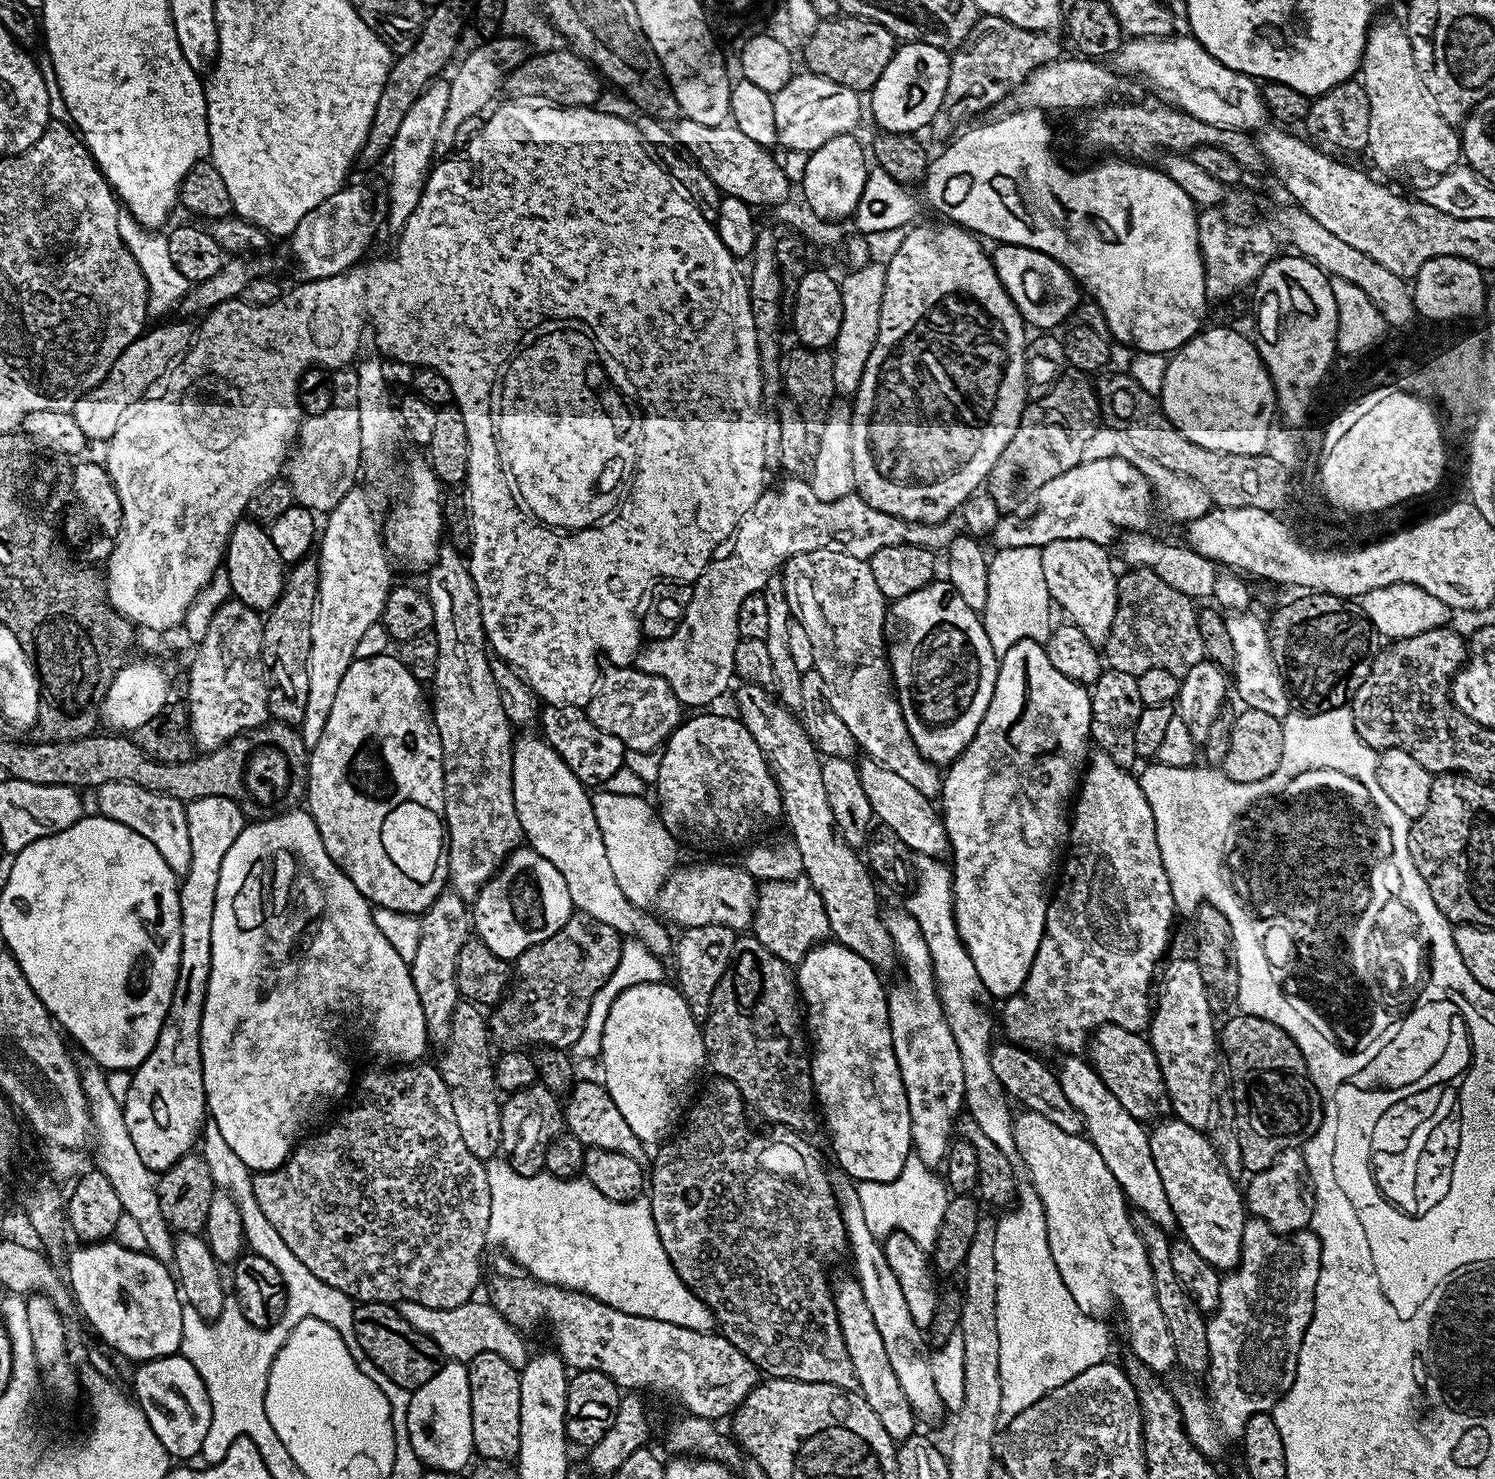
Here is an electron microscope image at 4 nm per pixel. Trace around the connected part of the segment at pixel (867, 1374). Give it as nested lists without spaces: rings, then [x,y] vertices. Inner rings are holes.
[[[854,1278],[835,1281],[832,1284],[832,1301],[836,1307],[842,1338],[846,1342],[846,1352],[850,1354],[850,1362],[854,1366],[859,1395],[864,1397],[870,1410],[878,1414],[878,1422],[882,1422],[886,1434],[890,1434],[894,1442],[907,1440],[917,1431],[918,1417],[898,1383],[898,1374],[894,1374],[894,1369],[890,1366],[886,1345],[882,1343],[882,1334],[878,1334],[878,1326],[874,1326],[874,1317],[864,1300],[862,1286]]]

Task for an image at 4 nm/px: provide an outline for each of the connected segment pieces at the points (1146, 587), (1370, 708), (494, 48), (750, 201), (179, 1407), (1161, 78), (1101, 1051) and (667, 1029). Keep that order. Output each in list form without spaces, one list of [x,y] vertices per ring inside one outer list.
[[[1133,567],[1116,582],[1116,609],[1110,638],[1102,645],[1108,668],[1137,677],[1146,670],[1165,668],[1183,679],[1202,658],[1202,634],[1198,630],[1198,608],[1194,600],[1167,585],[1146,567]]]
[[[1452,626],[1426,630],[1422,634],[1414,634],[1410,638],[1393,640],[1384,648],[1375,653],[1372,657],[1372,669],[1370,674],[1358,686],[1358,690],[1352,695],[1350,709],[1352,711],[1354,730],[1360,736],[1364,745],[1368,745],[1375,750],[1386,748],[1397,748],[1406,750],[1427,772],[1439,774],[1448,772],[1448,766],[1458,766],[1454,762],[1452,754],[1456,754],[1456,746],[1452,748],[1452,740],[1456,744],[1458,736],[1470,732],[1468,728],[1462,726],[1446,726],[1446,732],[1440,738],[1440,724],[1468,724],[1471,719],[1462,714],[1456,705],[1452,703],[1450,695],[1450,685],[1453,676],[1464,667],[1466,659],[1466,640],[1459,636],[1452,629]]]
[[[506,34],[504,38],[490,40],[470,51],[461,62],[454,76],[449,79],[448,103],[444,113],[441,127],[438,132],[434,154],[440,158],[449,157],[458,132],[462,126],[474,116],[481,114],[493,103],[492,98],[499,88],[503,87],[506,77],[517,66],[527,59],[527,43],[518,36]]]
[[[687,118],[681,119],[676,126],[675,143],[695,158],[724,196],[736,197],[751,206],[762,204],[774,208],[791,195],[790,180],[772,158],[773,153],[746,138],[742,130],[735,126],[711,128]]]
[[[182,1355],[163,1356],[157,1360],[146,1360],[135,1365],[136,1373],[132,1376],[132,1388],[134,1400],[139,1405],[140,1411],[144,1412],[149,1420],[158,1442],[163,1446],[168,1456],[184,1462],[192,1456],[194,1450],[201,1447],[206,1430],[210,1430],[210,1418],[212,1407],[208,1401],[208,1391],[194,1366],[190,1366],[188,1359]]]
[[[1191,35],[1172,36],[1169,40],[1152,40],[1156,38],[1128,38],[1121,43],[1114,57],[1115,71],[1135,78],[1145,76],[1156,88],[1161,88],[1166,95],[1172,96],[1171,103],[1182,112],[1188,112],[1194,118],[1206,122],[1215,128],[1233,130],[1260,130],[1269,123],[1268,108],[1264,105],[1262,88],[1253,77],[1230,70],[1222,66]]]
[[[1103,1024],[1101,1028],[1095,1029],[1090,1040],[1090,1052],[1091,1048],[1092,1067],[1096,1069],[1110,1094],[1114,1094],[1114,1098],[1118,1098],[1122,1106],[1126,1106],[1126,1110],[1135,1120],[1155,1121],[1169,1111],[1168,1091],[1164,1085],[1160,1063],[1151,1043],[1141,1033],[1131,1032],[1122,1026]]]
[[[639,984],[620,992],[602,1025],[604,1037],[600,1040],[600,1060],[604,1063],[602,1083],[608,1089],[610,1098],[614,1098],[614,1106],[622,1110],[622,1118],[626,1118],[630,1130],[634,1130],[636,1137],[648,1146],[655,1145],[661,1139],[659,1136],[671,1126],[692,1079],[706,1064],[701,1025],[679,987],[669,984]]]

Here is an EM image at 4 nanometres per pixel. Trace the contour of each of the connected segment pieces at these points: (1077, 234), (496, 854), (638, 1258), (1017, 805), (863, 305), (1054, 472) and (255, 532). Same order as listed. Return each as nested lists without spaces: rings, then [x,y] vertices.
[[[1025,108],[1023,110],[1009,111],[1009,116],[1004,116],[1001,120],[992,120],[989,124],[980,124],[977,128],[972,128],[969,132],[961,131],[959,135],[951,141],[952,145],[937,158],[936,161],[927,165],[922,189],[924,196],[928,199],[928,204],[936,212],[941,212],[945,221],[958,224],[962,228],[977,237],[985,238],[989,236],[992,242],[1001,244],[1017,244],[1026,246],[1030,250],[1038,250],[1050,258],[1057,260],[1061,266],[1068,271],[1072,279],[1085,293],[1090,295],[1091,303],[1100,308],[1105,320],[1108,323],[1107,335],[1111,337],[1117,345],[1129,344],[1132,350],[1139,352],[1151,352],[1159,354],[1171,354],[1184,344],[1187,344],[1197,332],[1201,331],[1204,320],[1204,304],[1209,303],[1206,294],[1206,284],[1204,282],[1204,263],[1200,257],[1200,243],[1198,242],[1198,206],[1159,167],[1147,168],[1149,165],[1144,162],[1133,162],[1128,158],[1104,158],[1101,164],[1096,164],[1093,168],[1084,168],[1081,172],[1071,172],[1068,168],[1063,168],[1056,161],[1056,156],[1052,153],[1052,128],[1048,125],[1048,120],[1043,111],[1038,108]]]
[[[444,546],[437,551],[436,562],[427,569],[428,585],[426,591],[430,602],[434,606],[434,622],[432,628],[436,633],[438,642],[438,670],[434,687],[436,687],[436,704],[432,708],[432,719],[436,722],[436,729],[440,735],[440,745],[442,746],[442,758],[444,759],[444,827],[446,829],[446,867],[448,870],[448,880],[451,891],[456,892],[466,901],[471,902],[476,899],[480,892],[480,887],[488,881],[501,864],[508,859],[511,852],[515,852],[522,844],[522,833],[519,824],[518,813],[514,804],[514,790],[512,789],[512,768],[511,754],[514,739],[514,729],[508,723],[506,714],[502,710],[502,702],[498,699],[498,686],[494,686],[494,674],[490,674],[490,652],[486,647],[486,637],[482,626],[482,614],[480,613],[480,599],[476,593],[476,587],[472,581],[472,576],[468,573],[468,566],[465,557],[451,546]]]
[[[493,1158],[487,1161],[488,1188],[487,1193],[490,1198],[490,1222],[488,1223],[489,1237],[504,1240],[508,1239],[508,1252],[521,1264],[529,1276],[536,1280],[541,1280],[543,1284],[558,1284],[561,1288],[570,1288],[573,1292],[584,1292],[587,1296],[598,1298],[606,1302],[606,1306],[614,1306],[614,1310],[622,1310],[626,1314],[638,1314],[646,1318],[658,1318],[662,1322],[674,1322],[674,1326],[686,1326],[690,1330],[699,1332],[711,1332],[714,1328],[714,1317],[712,1311],[703,1304],[692,1291],[685,1286],[682,1278],[678,1278],[676,1267],[670,1262],[662,1242],[658,1238],[658,1230],[654,1226],[652,1217],[652,1205],[647,1199],[637,1198],[628,1200],[626,1203],[614,1202],[606,1198],[606,1194],[598,1194],[589,1180],[583,1178],[565,1178],[563,1176],[550,1176],[547,1174],[537,1174],[534,1176],[523,1176],[518,1174],[508,1165],[508,1161],[503,1158]]]
[[[1022,640],[999,657],[990,706],[986,706],[986,714],[966,750],[943,773],[942,815],[950,849],[954,918],[987,995],[1007,998],[1015,994],[1026,982],[1034,954],[1038,954],[1050,885],[1070,835],[1070,805],[1078,788],[1078,769],[1085,763],[1090,748],[1091,734],[1089,689],[1054,670],[1045,645]]]
[[[871,262],[864,268],[849,271],[849,276],[842,280],[842,326],[838,330],[838,338],[832,352],[834,362],[834,382],[837,393],[841,397],[855,397],[858,386],[862,382],[862,374],[866,370],[866,362],[874,350],[874,342],[878,338],[880,311],[882,310],[882,294],[884,293],[883,263]]]
[[[1068,368],[1057,384],[1025,407],[1018,430],[1014,430],[1014,438],[1006,442],[1006,450],[998,454],[998,462],[994,462],[990,470],[986,490],[1001,513],[1023,509],[1023,504],[1027,500],[1029,503],[1046,482],[1078,466],[1086,441],[1101,424],[1093,381],[1077,368]]]
[[[251,518],[237,521],[228,535],[228,549],[224,552],[222,567],[229,574],[231,595],[246,606],[264,614],[278,602],[284,589],[286,565],[280,559],[278,550],[274,550],[274,542],[268,537],[267,527],[257,524]]]

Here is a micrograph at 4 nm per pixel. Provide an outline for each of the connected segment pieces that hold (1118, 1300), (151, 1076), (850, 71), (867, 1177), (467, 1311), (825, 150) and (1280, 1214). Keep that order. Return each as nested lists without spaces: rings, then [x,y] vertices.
[[[1024,1110],[1021,1113],[1012,1122],[1016,1150],[1019,1159],[1024,1159],[1028,1167],[1027,1179],[1036,1189],[1044,1207],[1051,1254],[1062,1280],[1066,1282],[1066,1288],[1070,1290],[1074,1302],[1078,1302],[1086,1313],[1104,1314],[1100,1312],[1110,1311],[1112,1303],[1119,1304],[1124,1314],[1124,1324],[1128,1327],[1128,1344],[1136,1354],[1135,1359],[1151,1372],[1165,1374],[1176,1364],[1174,1341],[1170,1338],[1166,1314],[1162,1314],[1162,1306],[1156,1297],[1148,1248],[1140,1237],[1137,1221],[1132,1221],[1133,1213],[1122,1186],[1118,1186],[1118,1178],[1114,1178],[1110,1166],[1102,1162],[1102,1154],[1098,1154],[1091,1140],[1074,1132],[1058,1130],[1050,1118],[1037,1112]]]
[[[211,796],[189,800],[186,822],[190,830],[190,870],[180,884],[180,925],[182,950],[178,978],[170,1002],[170,1010],[160,1027],[160,1033],[150,1055],[131,1073],[129,1092],[122,1105],[130,1142],[138,1150],[138,1158],[146,1162],[153,1174],[164,1172],[178,1158],[193,1151],[201,1139],[206,1121],[200,1027],[206,990],[210,982],[212,943],[210,930],[214,926],[214,906],[218,894],[218,874],[226,850],[234,846],[234,838],[244,829],[245,809],[230,798]]]
[[[845,15],[843,18],[821,19],[802,46],[807,71],[864,94],[876,85],[878,78],[882,78],[882,70],[886,70],[890,58],[896,53],[898,41],[893,32],[878,22]]]
[[[825,942],[811,948],[804,959],[798,965],[798,992],[802,997],[803,1007],[806,1009],[806,1024],[810,1029],[810,1040],[814,1045],[814,1051],[811,1053],[812,1061],[812,1090],[815,1103],[818,1108],[824,1111],[824,1120],[828,1123],[828,1128],[832,1131],[832,1148],[836,1151],[836,1160],[840,1163],[839,1171],[843,1175],[852,1177],[853,1181],[859,1182],[890,1182],[902,1174],[902,1166],[906,1166],[908,1157],[913,1155],[912,1147],[912,1123],[910,1122],[910,1110],[908,1109],[908,1099],[906,1090],[902,1082],[902,1074],[898,1070],[898,1062],[894,1054],[892,1045],[892,1034],[890,1028],[890,1018],[887,1010],[887,991],[886,984],[880,981],[881,973],[873,968],[866,958],[854,954],[846,946],[835,942]]]
[[[399,1301],[398,1311],[414,1330],[426,1334],[437,1346],[440,1347],[441,1357],[452,1362],[467,1362],[473,1360],[478,1354],[489,1352],[498,1354],[498,1358],[506,1358],[510,1366],[517,1370],[528,1363],[530,1349],[524,1345],[521,1333],[506,1319],[491,1303],[476,1304],[469,1302],[453,1308],[431,1308],[422,1306],[418,1302]]]
[[[853,133],[836,135],[823,143],[818,150],[809,153],[804,168],[803,184],[800,184],[809,204],[819,218],[828,222],[842,222],[855,213],[869,169],[866,166],[867,151],[857,142]]]
[[[1291,1148],[1270,1166],[1261,1172],[1251,1173],[1246,1188],[1246,1208],[1255,1219],[1266,1222],[1276,1232],[1285,1234],[1290,1232],[1303,1232],[1312,1223],[1314,1214],[1314,1190],[1312,1189],[1312,1179],[1306,1166],[1306,1158],[1300,1148]]]

